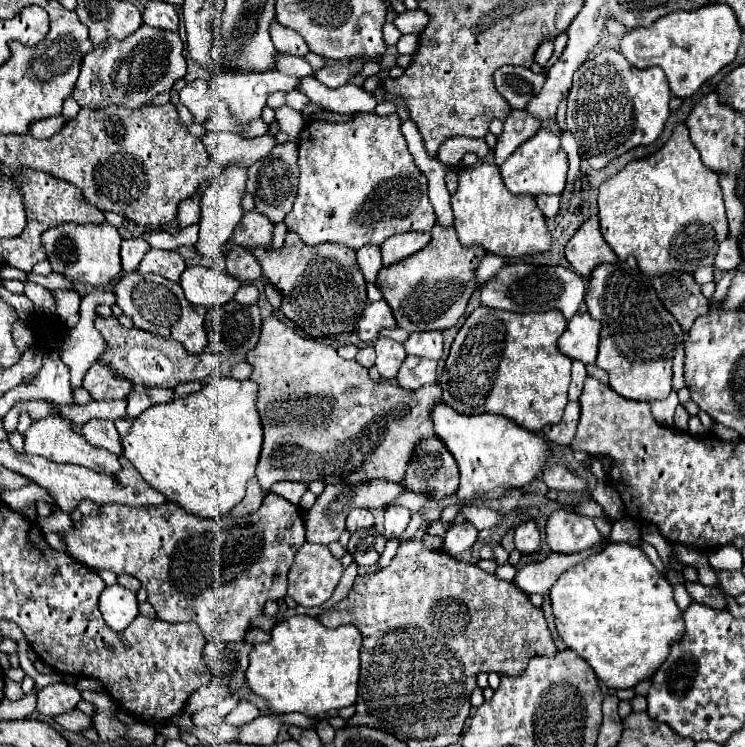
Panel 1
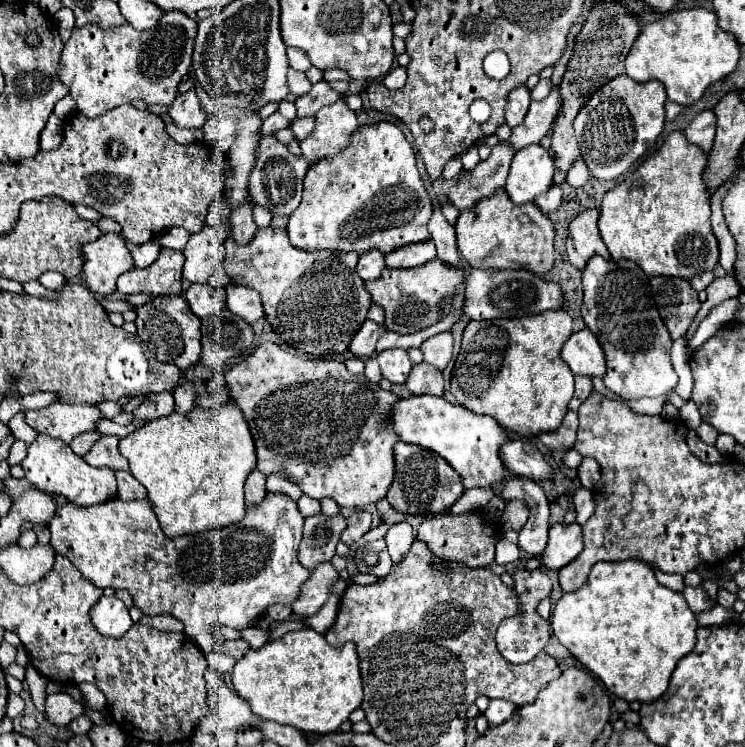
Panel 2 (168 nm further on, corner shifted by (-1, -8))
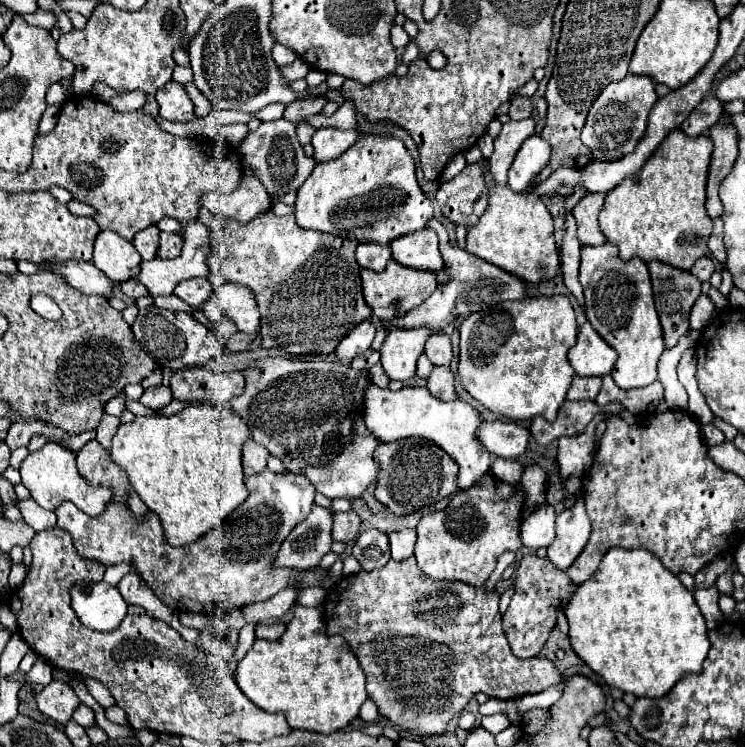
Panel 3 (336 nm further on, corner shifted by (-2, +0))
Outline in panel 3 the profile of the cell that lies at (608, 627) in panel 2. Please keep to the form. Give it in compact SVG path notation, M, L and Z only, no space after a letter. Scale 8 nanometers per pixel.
M609 549L593 577L577 587L565 607L565 615L569 621L569 641L577 657L603 677L609 687L617 687L623 693L663 697L687 673L703 671L703 661L709 651L705 619L699 615L693 593L647 549Z

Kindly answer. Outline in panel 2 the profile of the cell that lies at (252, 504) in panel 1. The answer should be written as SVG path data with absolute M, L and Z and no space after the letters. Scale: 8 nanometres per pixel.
M256 469L252 471L252 475L246 479L246 485L244 485L244 491L246 491L246 505L258 505L262 503L262 499L266 497L266 477Z

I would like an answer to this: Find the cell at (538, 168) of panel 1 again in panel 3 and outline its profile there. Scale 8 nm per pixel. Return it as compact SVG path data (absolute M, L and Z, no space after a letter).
M531 135L531 139L527 139L527 143L523 143L523 147L515 155L509 171L509 187L515 193L523 193L531 185L533 177L549 163L549 157L549 143L543 141L539 135Z

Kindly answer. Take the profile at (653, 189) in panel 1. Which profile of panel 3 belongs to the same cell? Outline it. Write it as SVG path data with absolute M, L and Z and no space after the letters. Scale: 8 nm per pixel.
M675 129L659 145L645 167L607 193L599 227L605 237L619 247L623 261L639 257L643 261L663 261L677 269L691 269L699 257L709 253L707 239L713 221L705 213L705 185L713 143L707 135L689 137Z

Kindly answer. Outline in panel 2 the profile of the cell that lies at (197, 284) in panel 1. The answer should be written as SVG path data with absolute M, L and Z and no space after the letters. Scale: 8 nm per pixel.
M198 283L186 289L184 299L188 301L192 313L202 319L222 311L222 307L226 305L226 289L214 289L208 283Z

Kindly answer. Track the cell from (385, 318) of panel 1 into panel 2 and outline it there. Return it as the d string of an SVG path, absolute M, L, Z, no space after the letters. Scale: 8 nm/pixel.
M368 319L360 327L360 331L356 333L356 337L352 339L348 349L358 357L372 357L376 351L376 341L382 333L386 333L386 325L378 325L378 323Z

